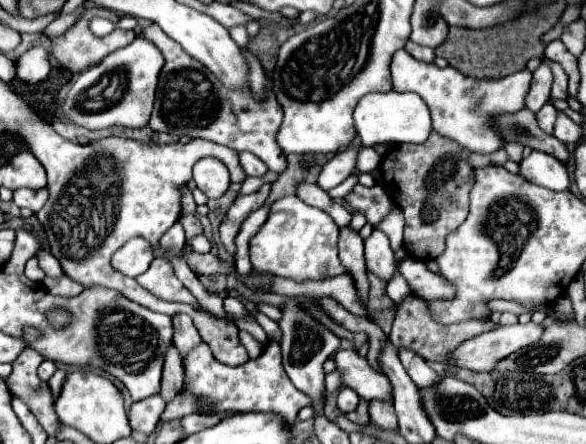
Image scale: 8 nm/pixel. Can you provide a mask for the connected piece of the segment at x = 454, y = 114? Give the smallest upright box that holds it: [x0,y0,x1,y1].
[392,49,532,154]

